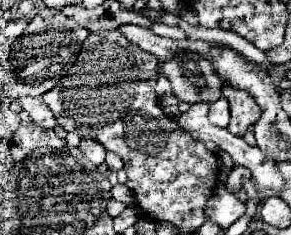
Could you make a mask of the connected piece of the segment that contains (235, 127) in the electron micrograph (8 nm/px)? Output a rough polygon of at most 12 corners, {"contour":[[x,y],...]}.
{"contour":[[222,87],[230,101],[228,131],[244,137],[262,117],[258,103],[246,91]]}

